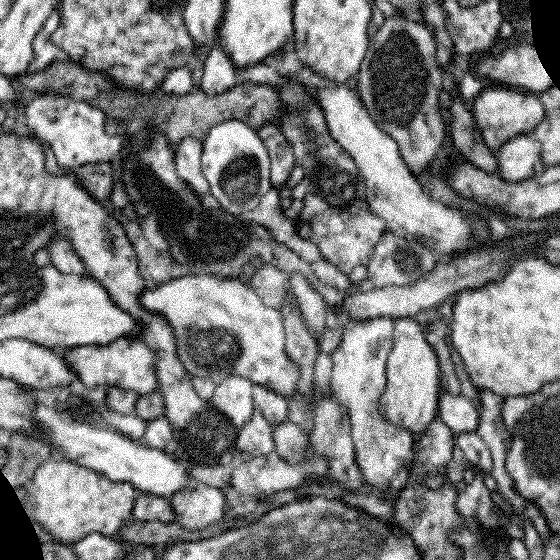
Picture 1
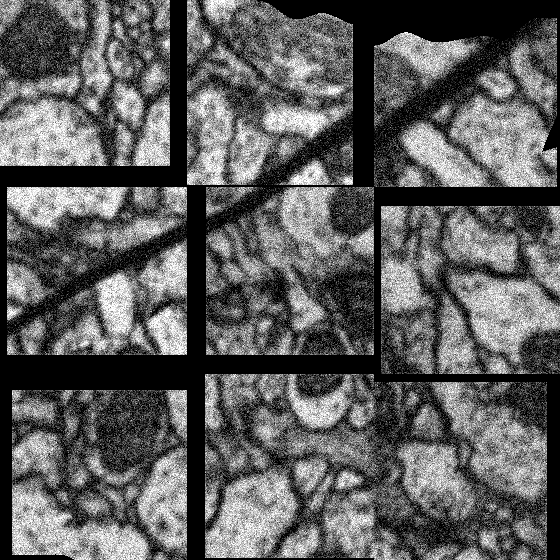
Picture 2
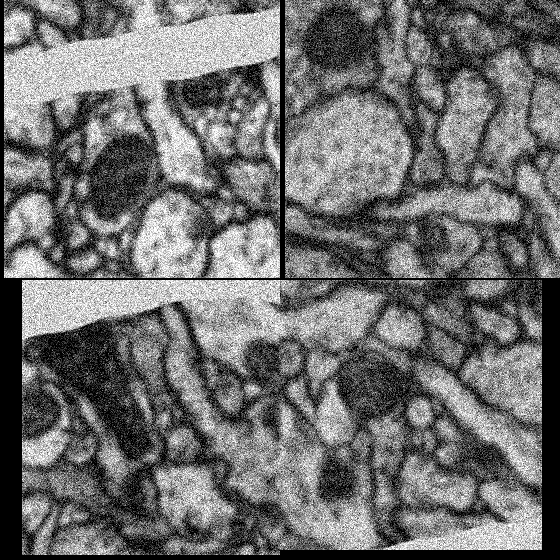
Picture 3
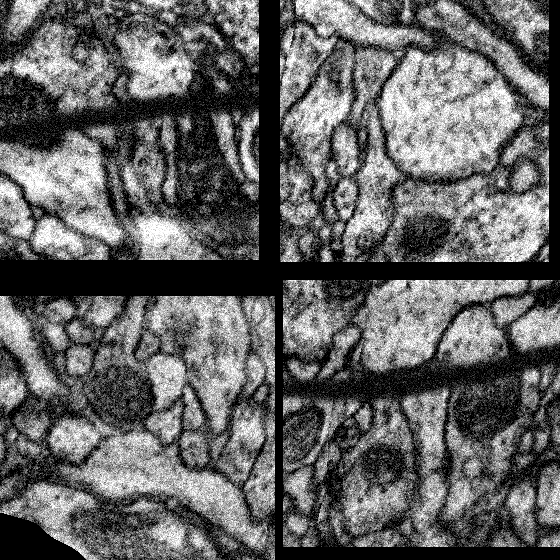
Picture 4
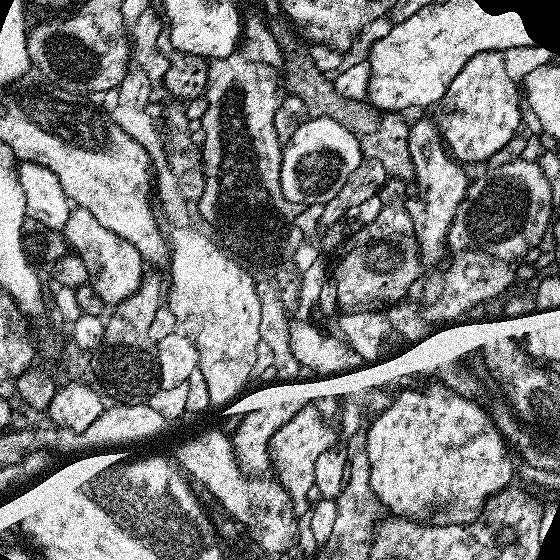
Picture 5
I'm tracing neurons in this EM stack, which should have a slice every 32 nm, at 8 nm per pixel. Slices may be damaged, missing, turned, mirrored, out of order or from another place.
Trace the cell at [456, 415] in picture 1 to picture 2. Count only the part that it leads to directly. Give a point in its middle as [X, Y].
[129, 105]

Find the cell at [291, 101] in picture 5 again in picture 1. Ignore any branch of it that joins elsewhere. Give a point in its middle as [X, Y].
[186, 157]

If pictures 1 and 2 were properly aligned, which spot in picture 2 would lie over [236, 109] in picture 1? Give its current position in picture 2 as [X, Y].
[301, 437]

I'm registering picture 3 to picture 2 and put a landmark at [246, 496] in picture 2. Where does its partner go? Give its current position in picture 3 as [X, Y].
[233, 252]

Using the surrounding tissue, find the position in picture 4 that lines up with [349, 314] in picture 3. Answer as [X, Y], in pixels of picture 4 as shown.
[122, 466]

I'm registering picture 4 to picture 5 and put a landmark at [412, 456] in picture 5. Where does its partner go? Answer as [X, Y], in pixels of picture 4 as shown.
[425, 115]

